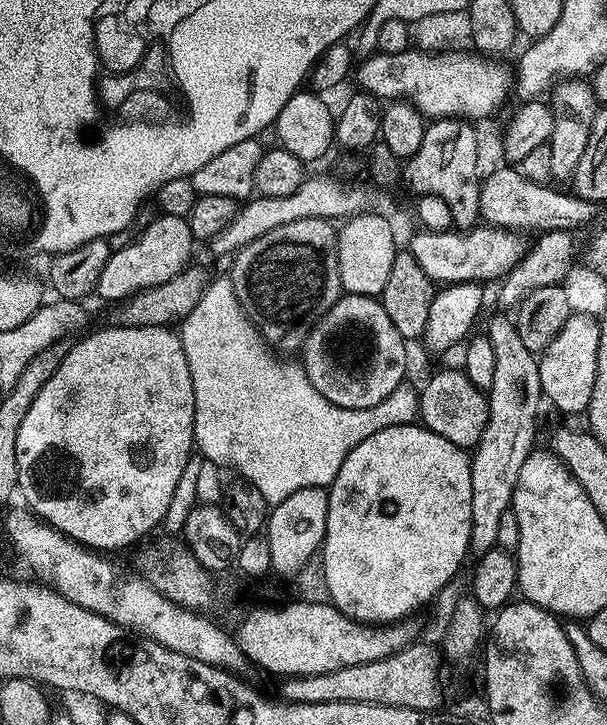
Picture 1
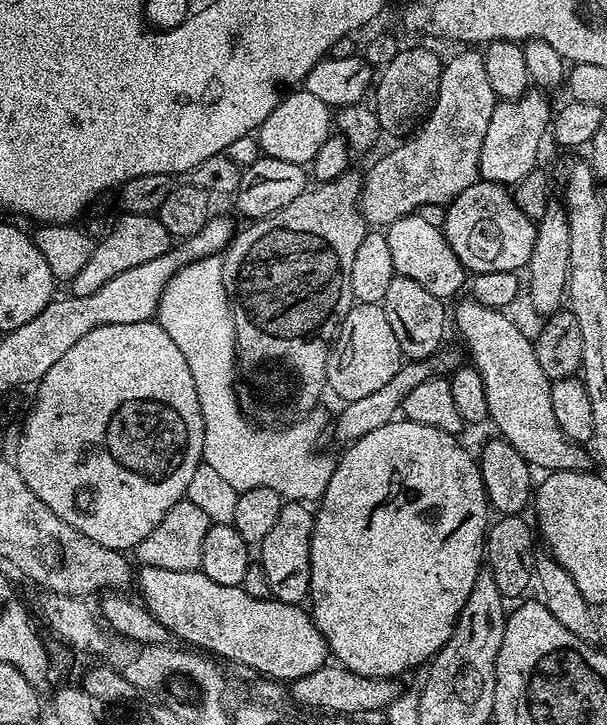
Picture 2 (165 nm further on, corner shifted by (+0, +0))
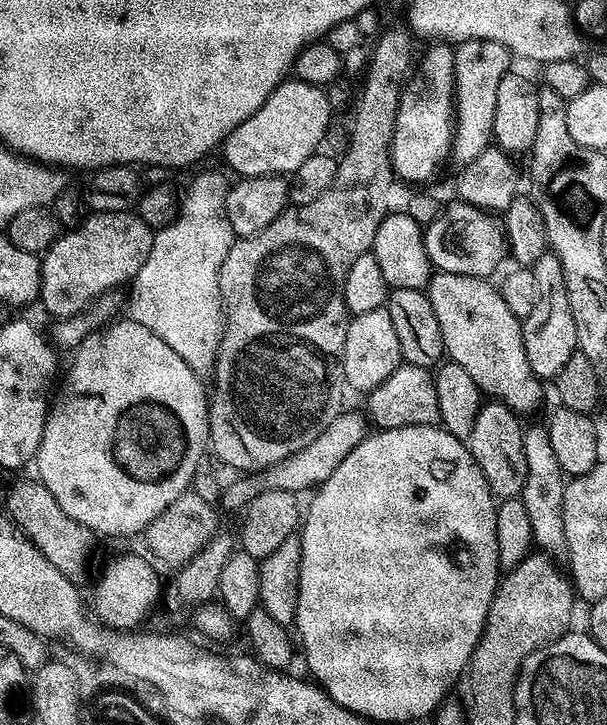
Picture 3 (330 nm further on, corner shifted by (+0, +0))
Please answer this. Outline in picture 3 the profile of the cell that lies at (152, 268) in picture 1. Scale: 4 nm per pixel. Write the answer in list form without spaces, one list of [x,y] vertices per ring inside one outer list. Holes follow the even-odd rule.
[[[135,211],[92,212],[57,236],[40,262],[39,303],[52,318],[68,317],[88,307],[119,284],[135,280],[150,258],[154,230]]]

